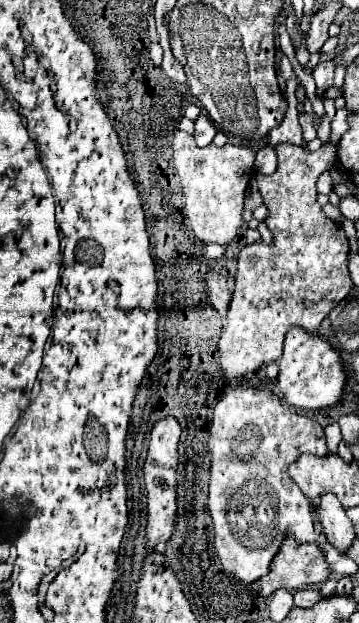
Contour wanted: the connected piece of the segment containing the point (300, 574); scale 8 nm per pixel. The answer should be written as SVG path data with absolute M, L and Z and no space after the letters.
M287 537L279 557L275 557L275 565L271 565L271 573L261 579L261 593L267 597L281 587L287 591L307 589L325 581L327 575L329 569L317 545L295 545L295 541Z

